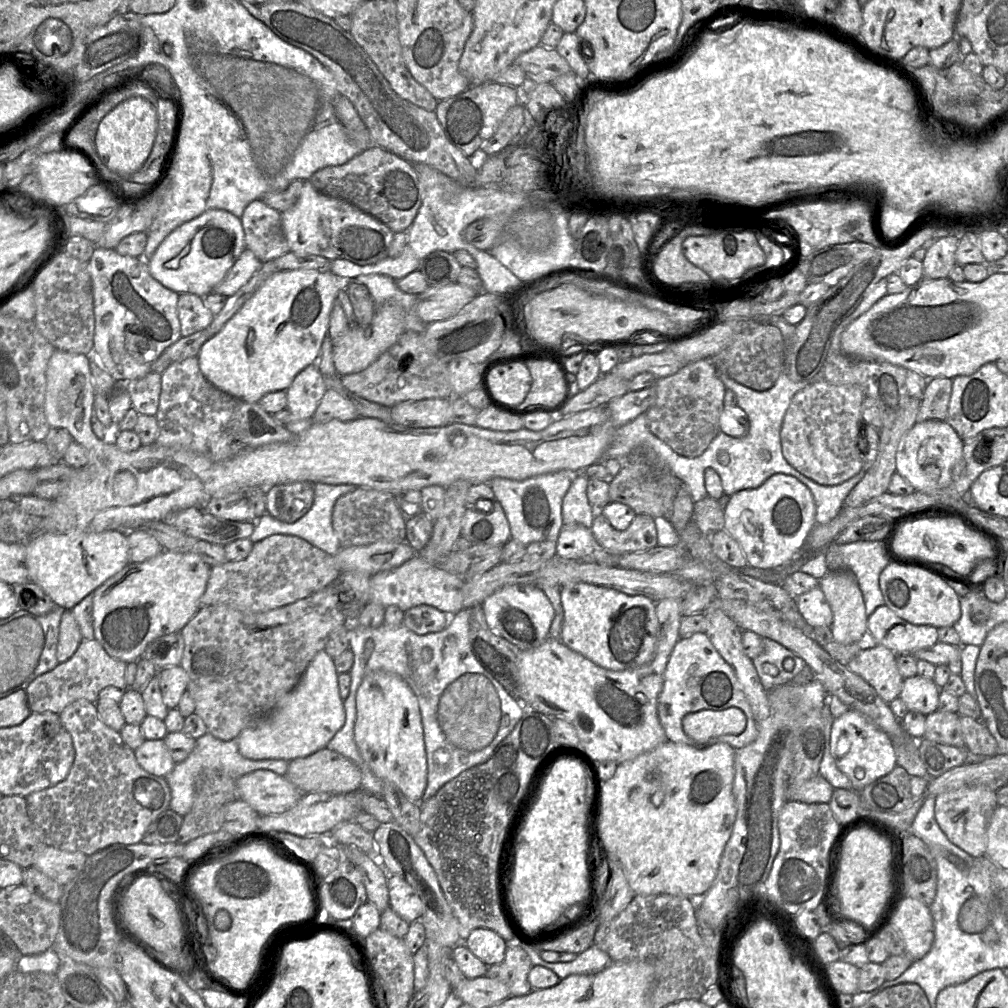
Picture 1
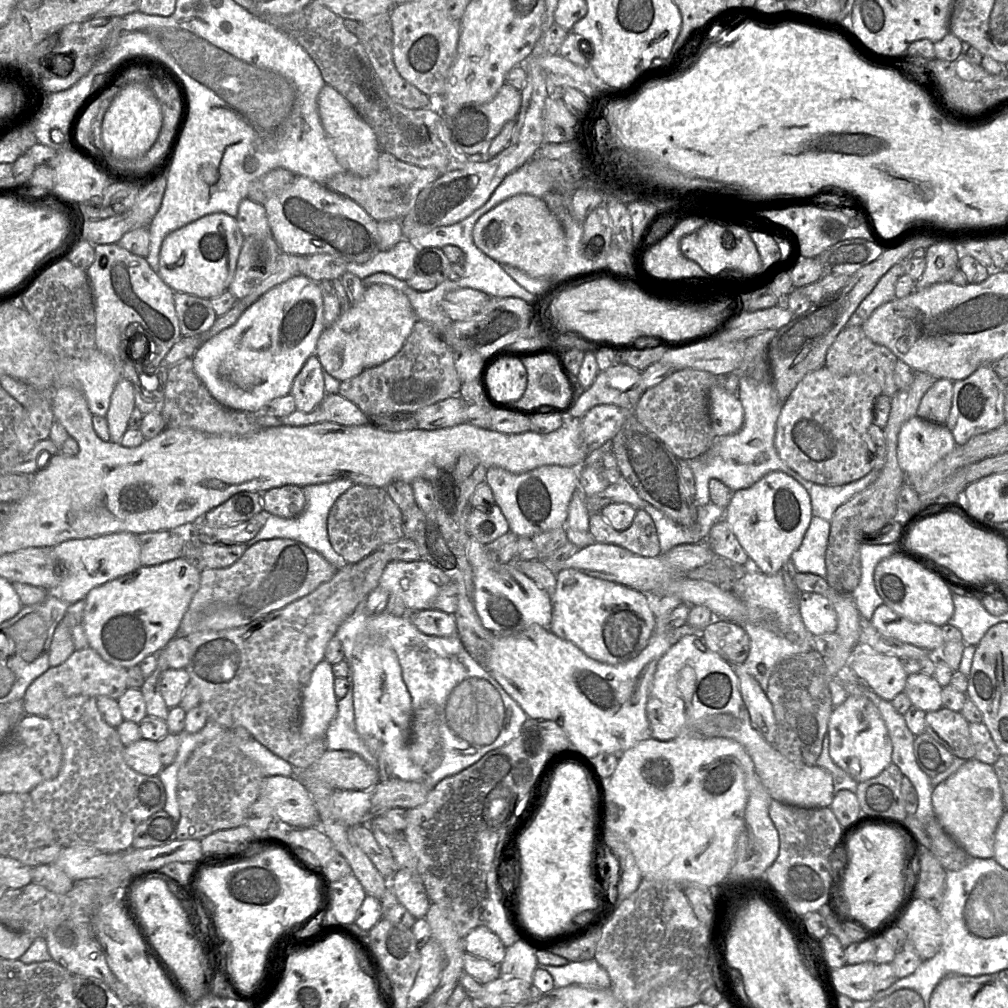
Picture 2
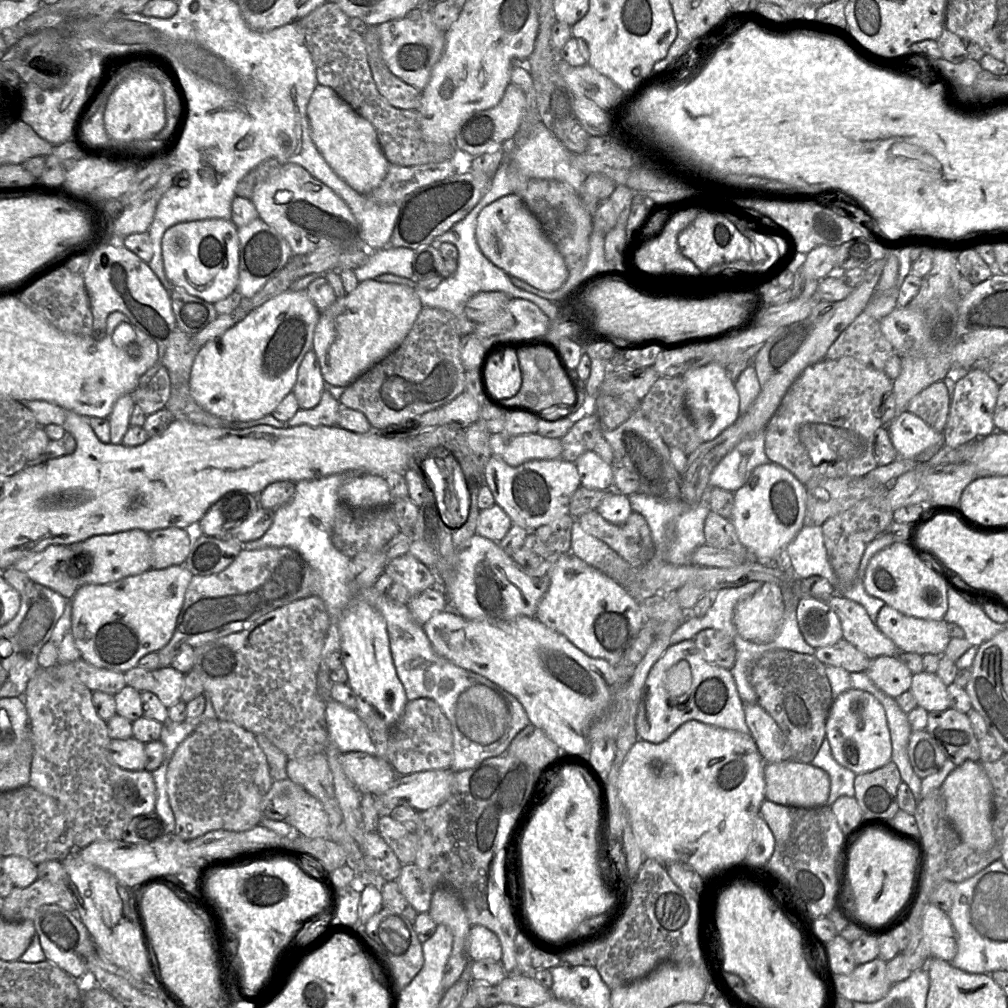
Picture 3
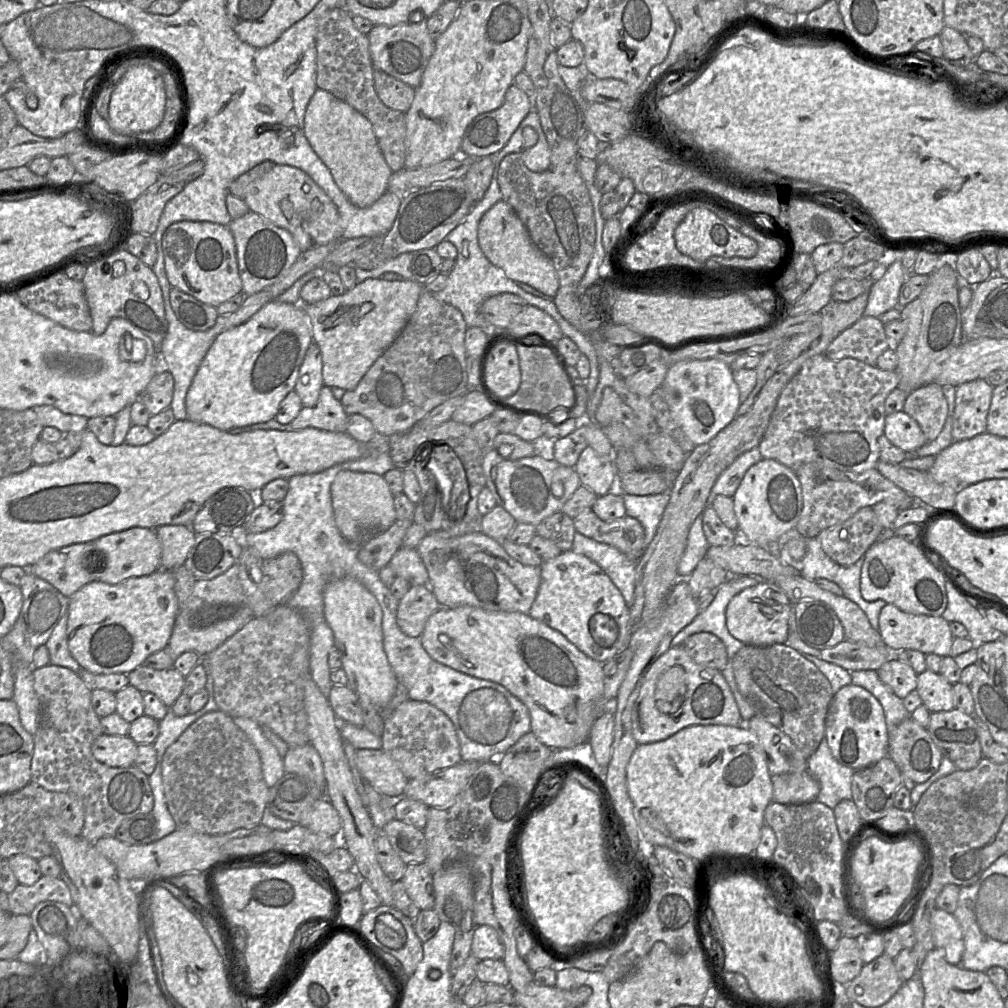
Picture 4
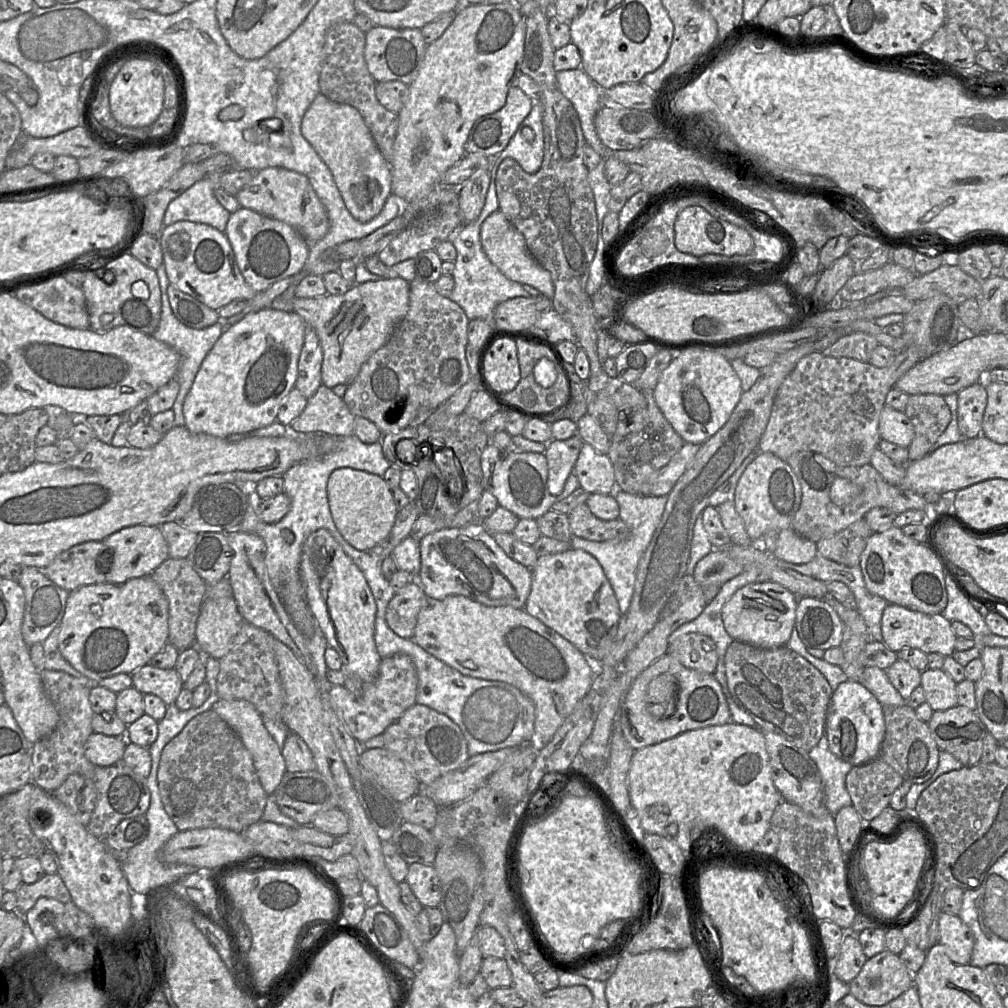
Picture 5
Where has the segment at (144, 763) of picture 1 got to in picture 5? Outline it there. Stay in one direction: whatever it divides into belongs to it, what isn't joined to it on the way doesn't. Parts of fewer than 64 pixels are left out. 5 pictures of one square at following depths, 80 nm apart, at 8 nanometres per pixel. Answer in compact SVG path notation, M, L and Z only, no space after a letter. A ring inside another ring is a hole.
M94 732L85 743L85 757L101 767L122 764L126 745L125 737L112 737Z

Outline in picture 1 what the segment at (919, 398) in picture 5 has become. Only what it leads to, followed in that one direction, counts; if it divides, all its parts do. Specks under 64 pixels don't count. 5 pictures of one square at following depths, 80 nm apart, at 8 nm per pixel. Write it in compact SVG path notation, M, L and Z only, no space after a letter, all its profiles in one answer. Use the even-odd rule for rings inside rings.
M928 379L928 383L919 407L917 422L927 420L946 421L952 393L952 379Z

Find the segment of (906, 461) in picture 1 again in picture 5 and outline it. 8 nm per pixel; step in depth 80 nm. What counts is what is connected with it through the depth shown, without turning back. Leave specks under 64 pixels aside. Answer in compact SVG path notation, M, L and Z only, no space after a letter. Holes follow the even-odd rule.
M885 405L878 425L880 439L908 448L914 439L914 427L904 412Z

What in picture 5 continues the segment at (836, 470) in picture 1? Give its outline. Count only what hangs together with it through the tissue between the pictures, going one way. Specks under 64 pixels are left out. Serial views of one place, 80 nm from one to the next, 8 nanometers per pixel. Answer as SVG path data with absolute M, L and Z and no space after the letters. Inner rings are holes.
M908 346L898 351L894 361L884 368L853 358L825 356L818 351L802 357L777 390L757 451L773 453L786 461L795 452L810 450L820 453L839 466L868 464L880 441L879 418L887 393L910 368L928 357L930 351L920 346Z

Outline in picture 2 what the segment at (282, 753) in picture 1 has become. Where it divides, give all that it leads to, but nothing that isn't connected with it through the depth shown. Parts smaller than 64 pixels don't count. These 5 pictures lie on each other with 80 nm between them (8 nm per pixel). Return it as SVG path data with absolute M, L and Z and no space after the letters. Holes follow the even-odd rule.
M323 659L314 668L302 693L300 733L306 740L324 737L337 715L334 682L332 665Z

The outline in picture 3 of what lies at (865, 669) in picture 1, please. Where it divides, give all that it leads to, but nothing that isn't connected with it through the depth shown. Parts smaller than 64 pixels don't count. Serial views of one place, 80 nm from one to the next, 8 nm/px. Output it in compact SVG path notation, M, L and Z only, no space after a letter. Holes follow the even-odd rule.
M880 656L871 660L865 673L881 691L895 699L909 691L914 675L898 656Z

